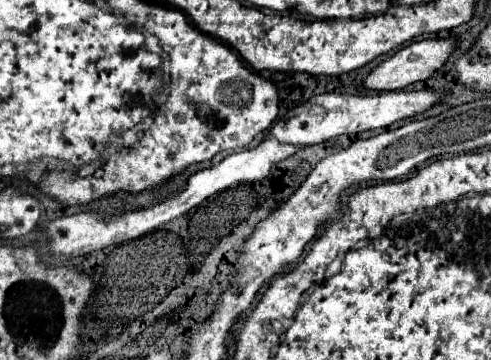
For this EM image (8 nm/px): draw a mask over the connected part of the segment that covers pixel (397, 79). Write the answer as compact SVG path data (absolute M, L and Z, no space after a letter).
M422 40L422 42L414 42L410 46L404 46L402 50L398 50L394 56L386 58L384 62L380 62L362 82L360 86L364 90L374 90L374 92L388 92L388 90L402 90L414 82L426 80L430 78L450 56L450 52L454 50L454 40Z

